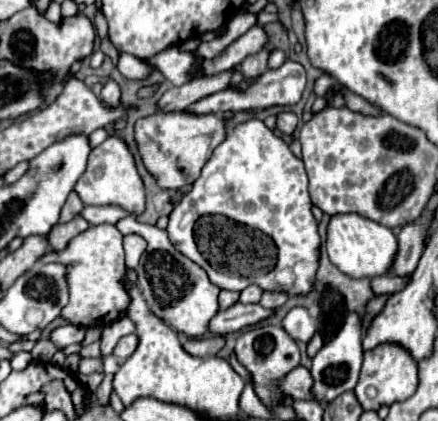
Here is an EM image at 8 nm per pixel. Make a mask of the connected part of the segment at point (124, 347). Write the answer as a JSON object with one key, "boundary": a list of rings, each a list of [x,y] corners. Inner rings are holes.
{"boundary":[[[136,333],[126,335],[126,337],[122,337],[122,339],[118,341],[118,345],[116,345],[116,349],[114,349],[114,355],[120,357],[120,359],[128,359],[128,357],[136,351],[136,347],[138,347],[138,335],[136,335]]]}

